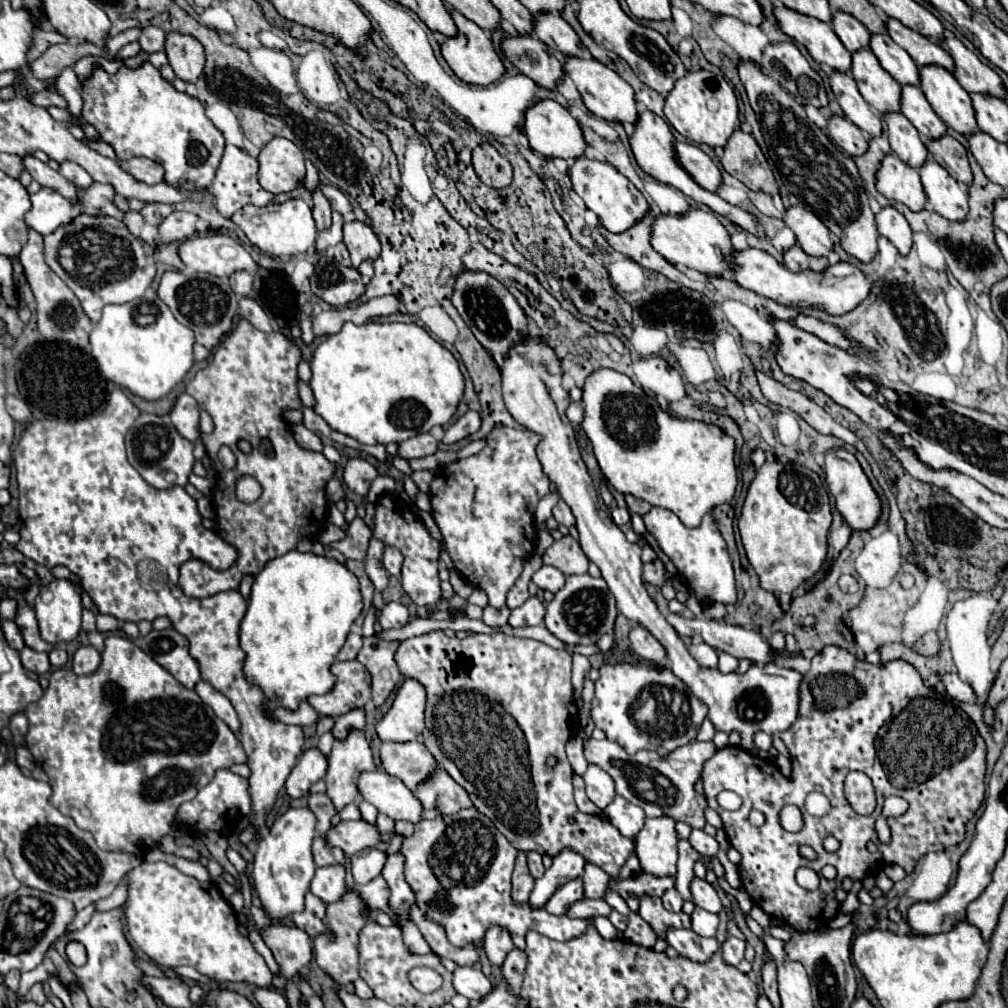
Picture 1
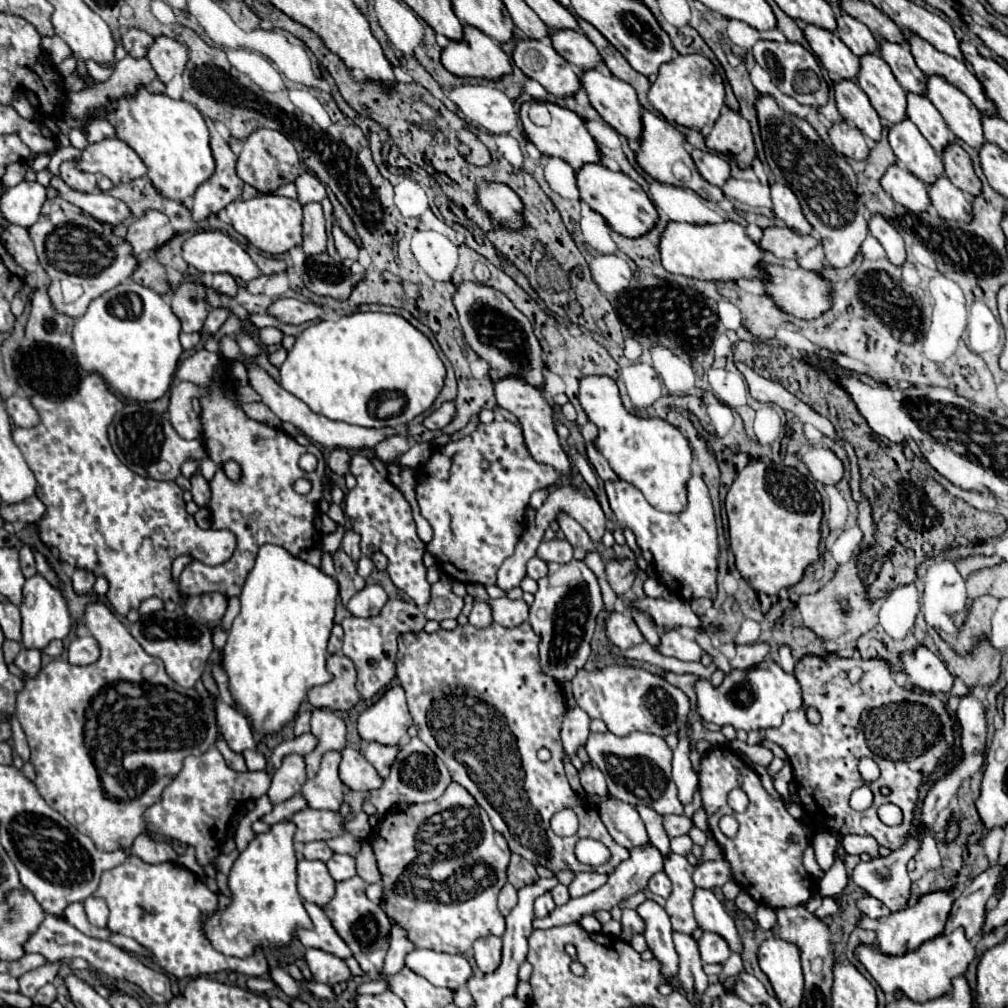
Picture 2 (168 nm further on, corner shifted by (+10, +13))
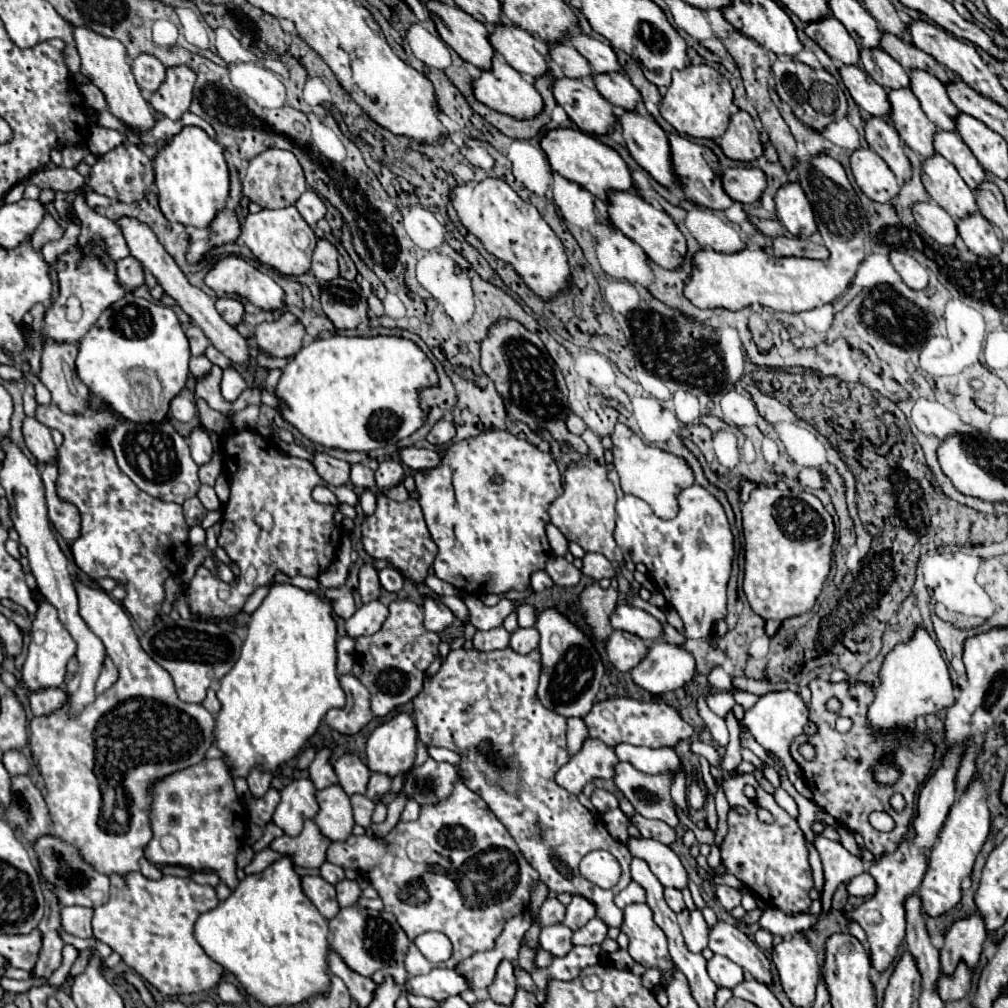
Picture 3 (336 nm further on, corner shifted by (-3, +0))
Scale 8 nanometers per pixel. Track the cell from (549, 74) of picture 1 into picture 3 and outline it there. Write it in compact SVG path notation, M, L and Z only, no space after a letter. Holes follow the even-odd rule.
M554 80L554 98L566 110L570 120L586 134L604 136L616 126L616 114L608 100L586 80Z

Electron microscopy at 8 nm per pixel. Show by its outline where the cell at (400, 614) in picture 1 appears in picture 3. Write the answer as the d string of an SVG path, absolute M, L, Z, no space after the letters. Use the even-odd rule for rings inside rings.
M378 600L360 606L354 616L346 620L346 634L350 638L360 638L368 634L376 634L388 616L388 608Z

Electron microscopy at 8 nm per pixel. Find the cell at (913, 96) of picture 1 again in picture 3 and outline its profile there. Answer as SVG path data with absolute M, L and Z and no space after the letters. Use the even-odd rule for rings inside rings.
M938 130L934 136L934 146L940 156L954 164L954 168L960 172L960 176L972 190L976 190L986 180L986 170L974 158L972 150L964 144L964 140L958 134Z

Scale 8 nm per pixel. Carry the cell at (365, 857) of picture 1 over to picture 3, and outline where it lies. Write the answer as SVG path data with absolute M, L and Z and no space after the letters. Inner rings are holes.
M342 880L342 882L336 884L336 894L338 894L336 900L338 900L340 908L344 908L344 906L356 904L360 894L362 894L362 890L358 888L358 884L354 880Z

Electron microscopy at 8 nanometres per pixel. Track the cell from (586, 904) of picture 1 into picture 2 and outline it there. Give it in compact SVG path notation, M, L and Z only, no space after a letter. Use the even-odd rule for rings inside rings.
M557 885L557 887L553 887L553 891L551 891L551 895L553 895L553 901L557 903L557 905L565 905L571 897L569 897L569 887L567 885Z

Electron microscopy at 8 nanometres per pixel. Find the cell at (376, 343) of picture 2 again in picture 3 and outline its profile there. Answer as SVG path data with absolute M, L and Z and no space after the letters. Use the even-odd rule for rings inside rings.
M334 334L302 346L300 352L294 354L294 358L282 368L274 394L288 406L286 410L280 410L280 416L314 444L344 452L370 452L400 442L424 424L426 414L418 406L418 388L434 386L436 382L438 378L432 362L414 342L406 338L346 338Z

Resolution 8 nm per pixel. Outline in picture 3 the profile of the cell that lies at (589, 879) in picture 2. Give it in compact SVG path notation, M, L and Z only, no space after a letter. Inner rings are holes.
M574 896L572 902L566 906L566 918L562 924L568 926L570 930L578 930L580 926L584 926L594 916L596 916L594 904L582 896Z

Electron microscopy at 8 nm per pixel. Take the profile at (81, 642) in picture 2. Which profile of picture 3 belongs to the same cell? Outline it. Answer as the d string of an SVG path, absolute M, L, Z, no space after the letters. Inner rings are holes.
M106 658L106 660L104 660L104 666L102 666L102 670L100 670L100 678L98 678L98 682L96 682L96 694L106 692L116 680L118 680L118 670L116 670L116 666L112 664L112 660Z

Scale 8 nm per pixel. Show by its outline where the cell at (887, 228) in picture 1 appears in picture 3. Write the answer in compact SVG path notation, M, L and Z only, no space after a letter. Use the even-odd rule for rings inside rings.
M890 252L890 262L894 270L902 276L904 284L912 290L924 290L928 286L928 270L920 266L910 254L906 252Z

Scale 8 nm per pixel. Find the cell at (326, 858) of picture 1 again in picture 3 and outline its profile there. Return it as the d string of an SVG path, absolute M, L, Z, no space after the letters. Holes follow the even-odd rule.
M324 862L324 864L320 866L320 876L322 876L326 882L330 882L330 884L338 884L338 882L344 878L344 870L342 870L340 866L334 866L334 864L330 864L330 862Z

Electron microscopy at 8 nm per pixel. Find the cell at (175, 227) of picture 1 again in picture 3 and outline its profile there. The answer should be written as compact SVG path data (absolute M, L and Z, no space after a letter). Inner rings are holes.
M132 256L118 260L116 270L118 270L118 282L122 282L126 290L134 290L144 284L144 268Z

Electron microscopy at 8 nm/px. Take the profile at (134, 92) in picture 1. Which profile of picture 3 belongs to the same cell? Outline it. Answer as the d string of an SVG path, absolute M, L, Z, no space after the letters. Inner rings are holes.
M188 126L180 134L172 136L170 144L166 144L154 158L154 172L160 210L170 222L208 228L218 210L222 210L228 202L230 174L224 150L196 126Z

